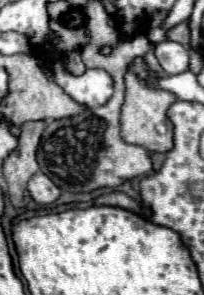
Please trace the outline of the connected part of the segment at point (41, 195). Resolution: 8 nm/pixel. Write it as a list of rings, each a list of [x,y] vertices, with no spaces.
[[[42,172],[32,176],[32,180],[28,184],[28,192],[30,192],[32,200],[38,204],[52,204],[60,196],[60,188]]]

